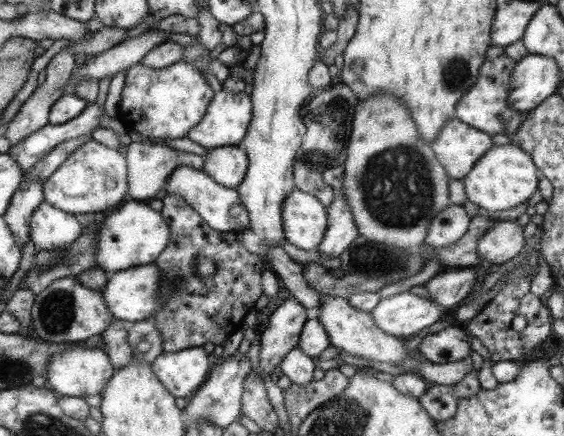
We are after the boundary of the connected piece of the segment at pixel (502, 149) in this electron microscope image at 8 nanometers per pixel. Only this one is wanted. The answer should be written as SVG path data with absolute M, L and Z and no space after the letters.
M496 145L476 167L463 178L467 199L488 212L502 212L520 206L530 199L538 188L538 168L533 157L517 145Z

